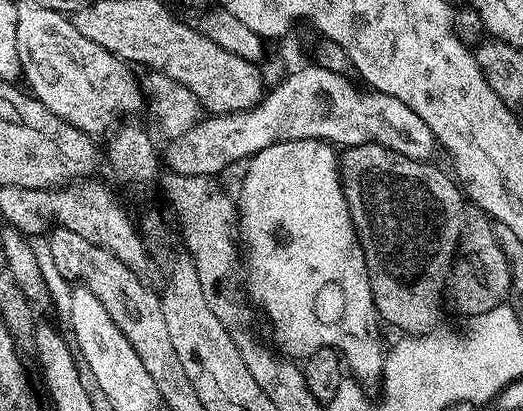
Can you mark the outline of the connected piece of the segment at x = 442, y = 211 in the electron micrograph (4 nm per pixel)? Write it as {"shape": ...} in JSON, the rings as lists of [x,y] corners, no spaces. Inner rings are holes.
{"shape":[[[378,143],[347,147],[339,155],[341,188],[365,254],[373,304],[386,324],[389,322],[395,330],[401,331],[397,333],[409,337],[428,337],[440,328],[437,326],[445,311],[446,287],[457,248],[461,246],[461,221],[467,206],[456,178],[449,173],[444,175],[433,165],[429,161],[403,157]]]}

